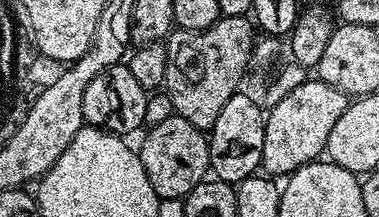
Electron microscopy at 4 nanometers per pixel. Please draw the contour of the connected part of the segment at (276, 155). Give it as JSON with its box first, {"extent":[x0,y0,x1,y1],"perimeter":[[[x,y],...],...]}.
{"extent":[263,77,349,177],"perimeter":[[[308,77],[297,88],[277,98],[264,120],[263,170],[272,177],[287,177],[302,165],[317,162],[325,154],[324,146],[330,137],[330,129],[334,129],[338,117],[342,117],[349,102],[349,96],[315,77]]]}

